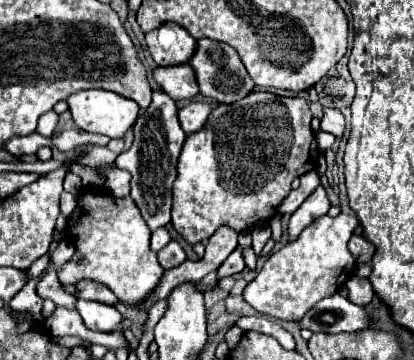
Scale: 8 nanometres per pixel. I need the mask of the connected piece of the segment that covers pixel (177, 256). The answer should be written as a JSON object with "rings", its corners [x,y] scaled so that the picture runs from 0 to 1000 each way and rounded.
{"rings":[[[411,667],[411,678],[396,683],[396,689],[382,700],[382,722],[386,722],[386,733],[391,733],[401,750],[411,750],[411,744],[440,733],[440,728],[449,722],[449,706],[444,706],[440,683],[435,683],[425,667]]]}

